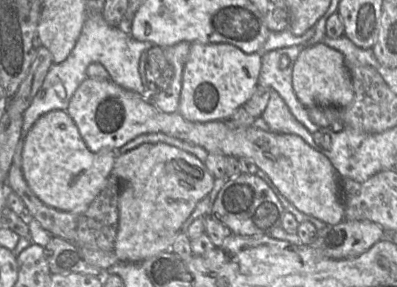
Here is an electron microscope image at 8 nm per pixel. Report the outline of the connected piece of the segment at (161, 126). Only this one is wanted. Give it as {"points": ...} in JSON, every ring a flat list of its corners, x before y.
{"points":[[90,77,79,85,66,112,74,120,81,137,92,152,103,149,117,152,140,134,161,132,201,146,208,152,251,159,300,212,313,216,327,225,336,225,345,220,338,172,324,154,298,135,277,133,254,125,231,128,223,120,188,121,178,111,162,112,139,93,124,89,112,80]]}

